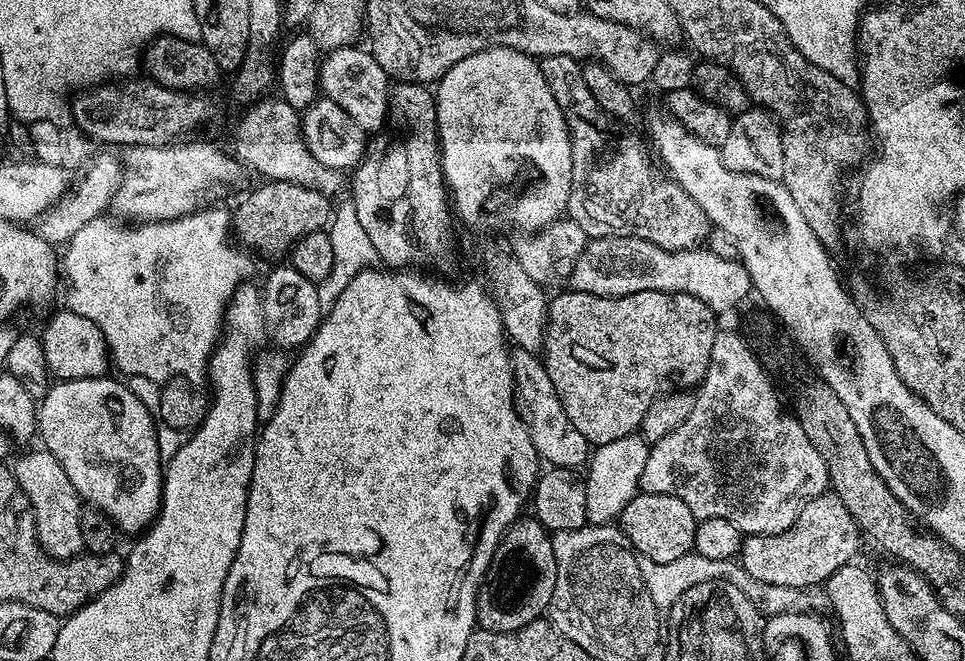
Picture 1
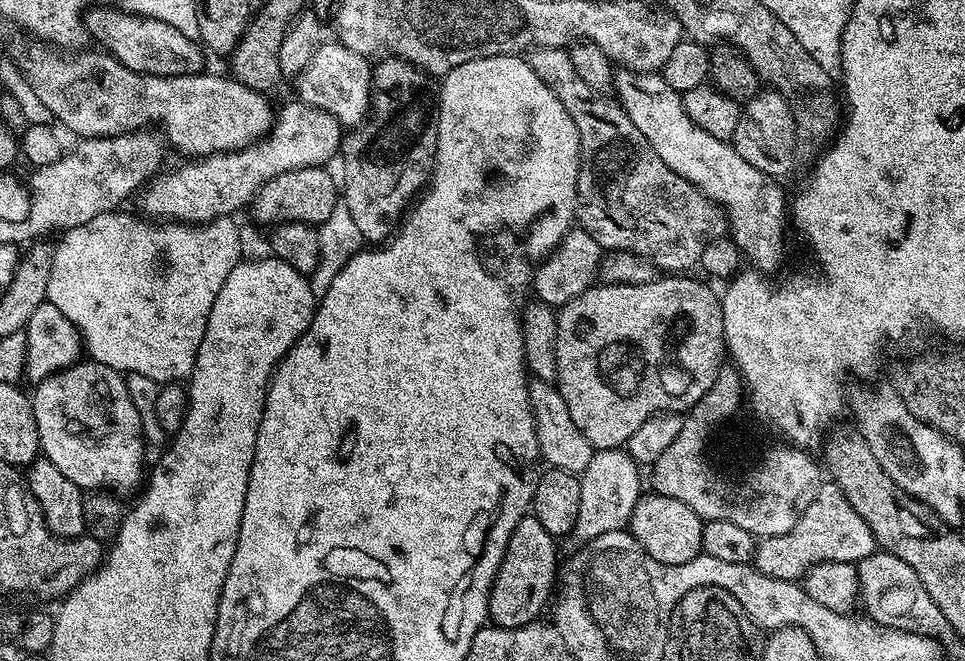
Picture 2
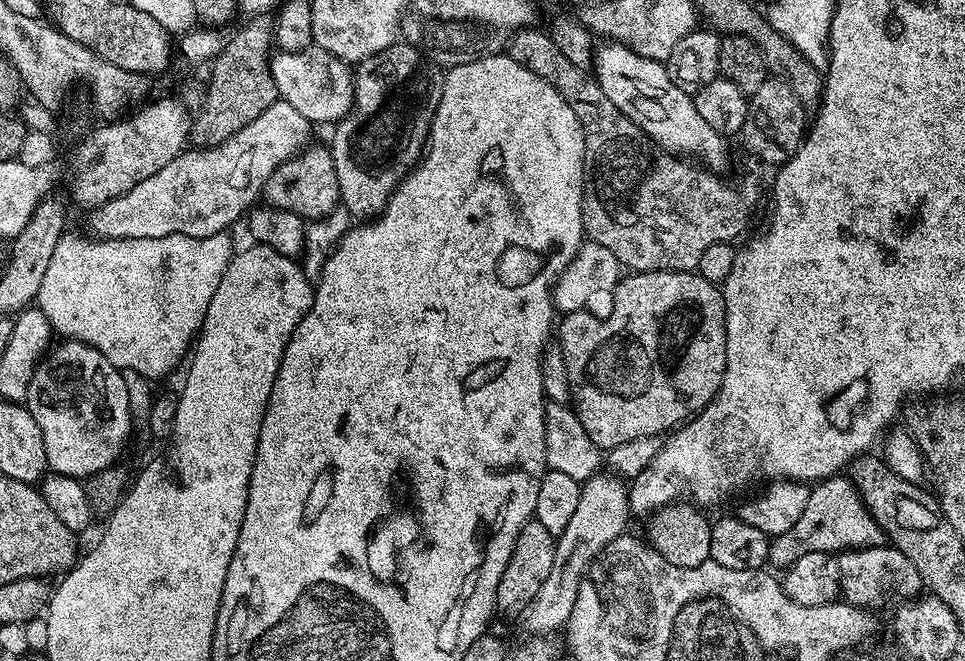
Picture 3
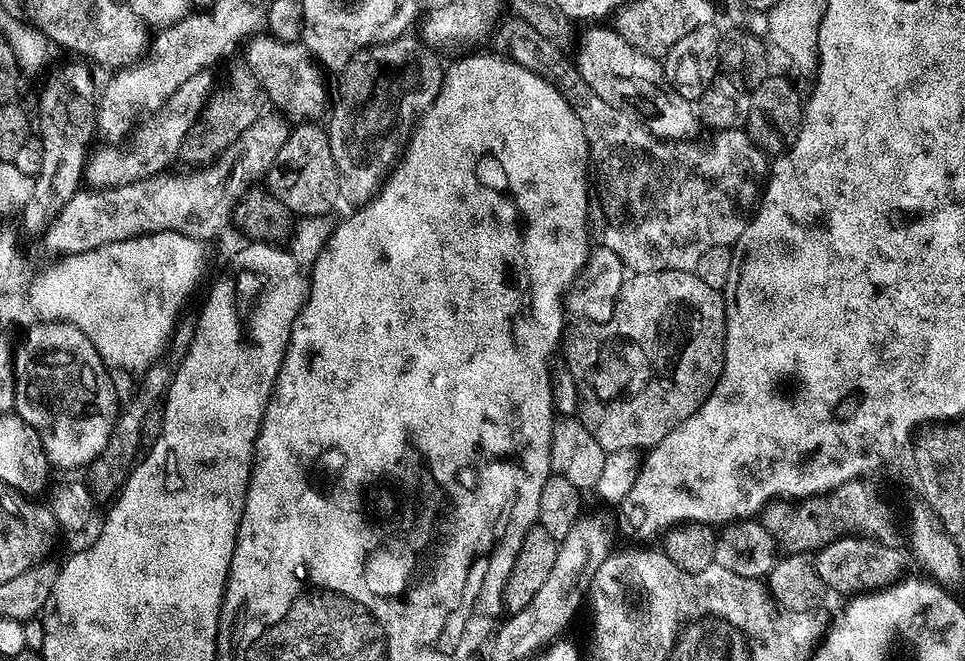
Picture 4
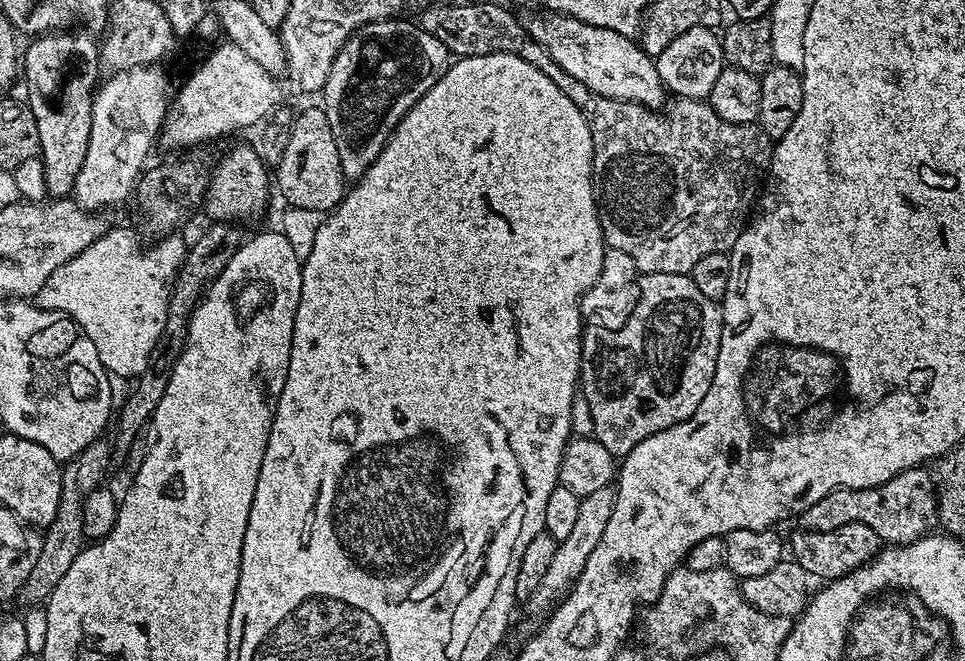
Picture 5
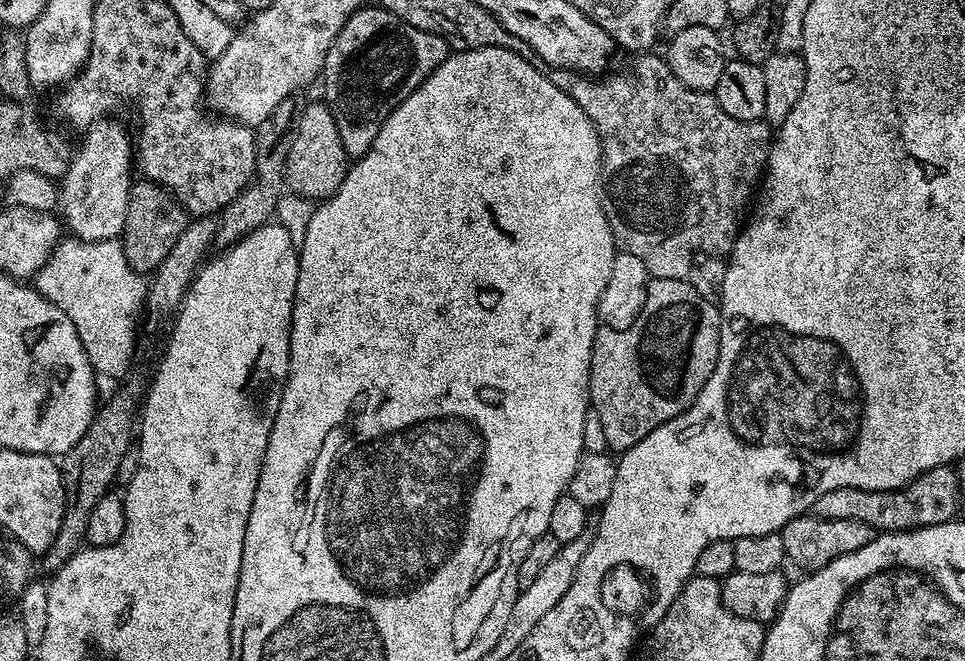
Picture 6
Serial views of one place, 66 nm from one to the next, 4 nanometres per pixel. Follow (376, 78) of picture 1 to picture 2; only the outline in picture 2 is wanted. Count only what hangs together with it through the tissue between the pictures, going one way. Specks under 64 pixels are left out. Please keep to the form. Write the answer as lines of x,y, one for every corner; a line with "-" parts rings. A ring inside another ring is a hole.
339,42
321,43
320,49
295,77
299,99
330,114
341,126
364,123
372,102
372,70
369,57
355,53

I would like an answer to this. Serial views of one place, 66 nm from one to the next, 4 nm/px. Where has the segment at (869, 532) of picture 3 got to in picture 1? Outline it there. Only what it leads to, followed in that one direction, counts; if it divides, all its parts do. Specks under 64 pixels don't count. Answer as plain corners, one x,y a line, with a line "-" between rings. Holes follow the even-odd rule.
829,490
818,498
804,504
804,509
798,514
794,526
790,530
782,530
782,534
770,534
769,536
745,535
740,545
738,563
758,582
766,582
770,586
790,586
801,590
809,590
815,584
823,585
842,566
853,563
857,559
856,551
860,548
862,531
846,510
845,503
838,494

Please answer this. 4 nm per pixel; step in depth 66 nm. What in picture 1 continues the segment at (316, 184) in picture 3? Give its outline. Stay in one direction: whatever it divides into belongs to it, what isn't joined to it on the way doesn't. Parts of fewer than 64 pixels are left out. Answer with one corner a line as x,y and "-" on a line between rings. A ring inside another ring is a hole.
285,180
264,182
230,216
230,232
245,249
253,248
264,256
280,256
283,252
285,255
292,245
306,238
306,234
327,229
333,211
333,201
318,190
310,190
306,186

